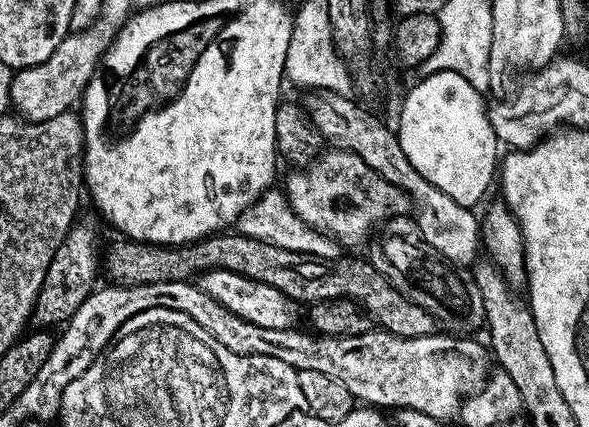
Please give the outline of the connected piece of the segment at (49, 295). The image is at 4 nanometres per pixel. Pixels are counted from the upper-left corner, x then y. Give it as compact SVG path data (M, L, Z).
M81 218L72 224L72 228L66 233L66 237L62 241L62 245L58 245L58 249L54 253L54 261L50 261L50 265L46 269L46 277L44 284L40 290L40 296L36 298L34 308L34 319L40 323L39 326L44 329L51 328L51 323L67 324L72 314L78 309L78 305L82 305L82 301L86 301L86 297L90 297L96 283L96 271L101 270L102 263L98 258L98 247L96 251L96 223L92 219Z

